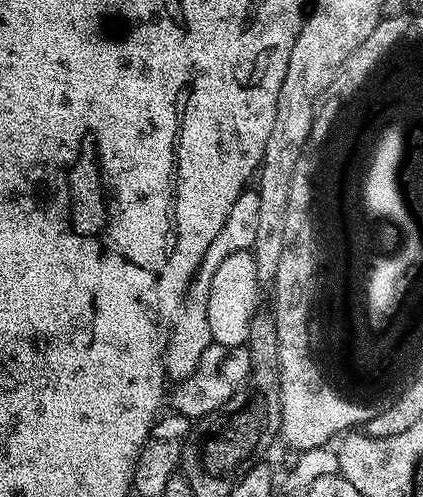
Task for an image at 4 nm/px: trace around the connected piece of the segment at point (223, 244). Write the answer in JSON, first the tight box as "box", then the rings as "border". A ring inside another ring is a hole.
{"box":[164,190,259,382],"border":[[[246,190],[238,198],[238,202],[234,202],[234,206],[230,206],[226,226],[222,226],[222,230],[218,230],[214,242],[210,242],[209,249],[202,256],[202,262],[186,290],[180,312],[176,315],[176,325],[172,327],[172,333],[164,351],[164,374],[169,381],[179,382],[190,378],[190,374],[194,374],[198,362],[202,362],[202,354],[206,354],[206,350],[212,345],[210,285],[214,282],[214,274],[218,270],[218,266],[222,266],[222,262],[227,256],[235,252],[247,252],[251,249],[254,237],[258,235],[259,213],[258,194],[255,190]]]}

